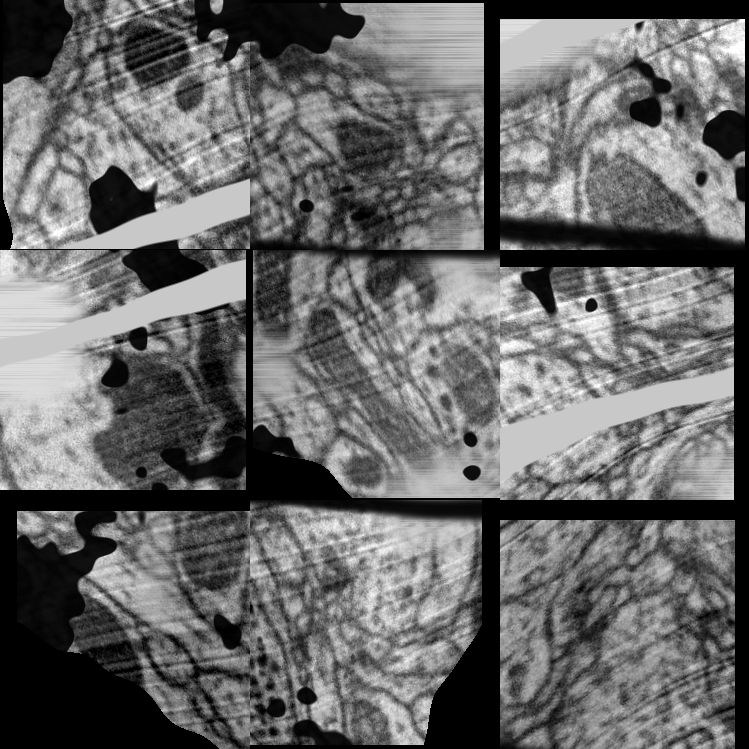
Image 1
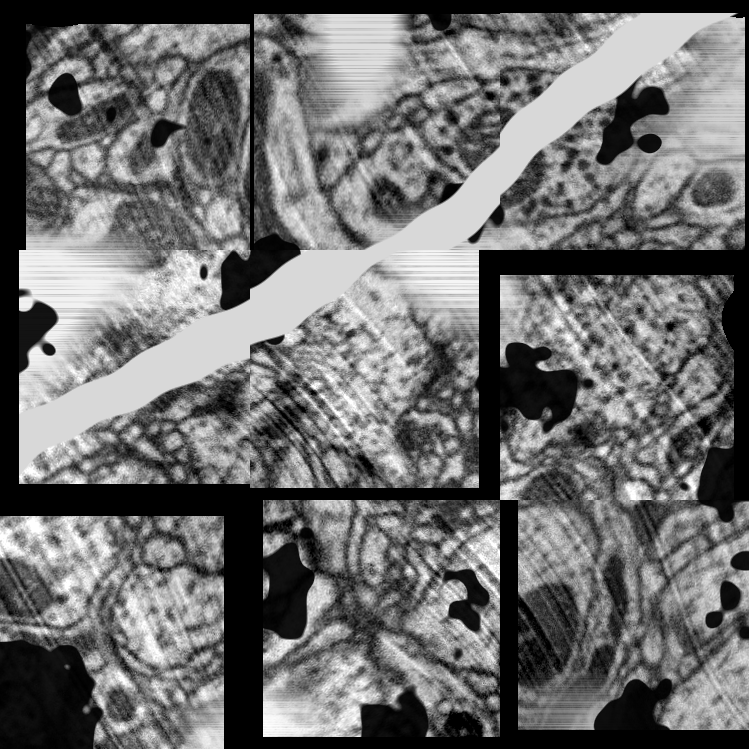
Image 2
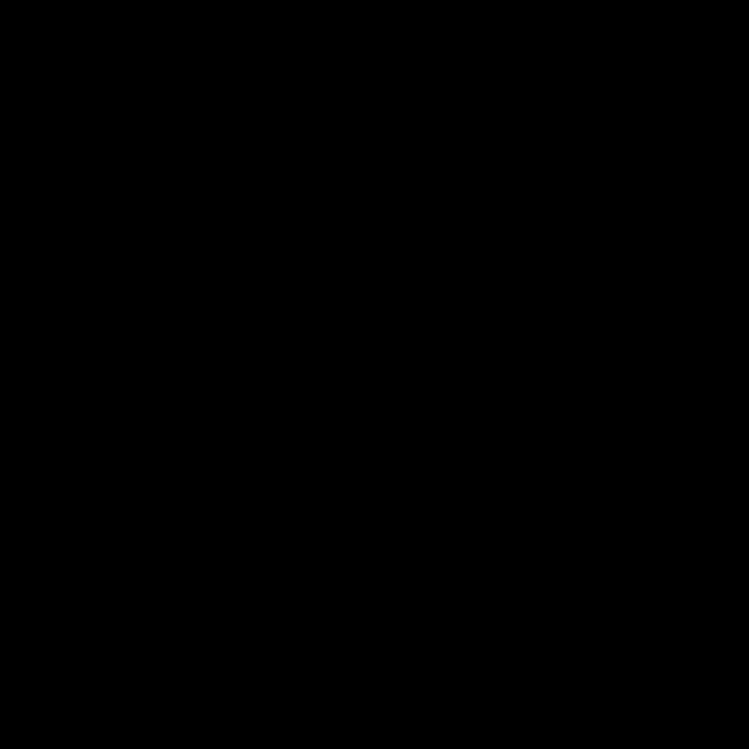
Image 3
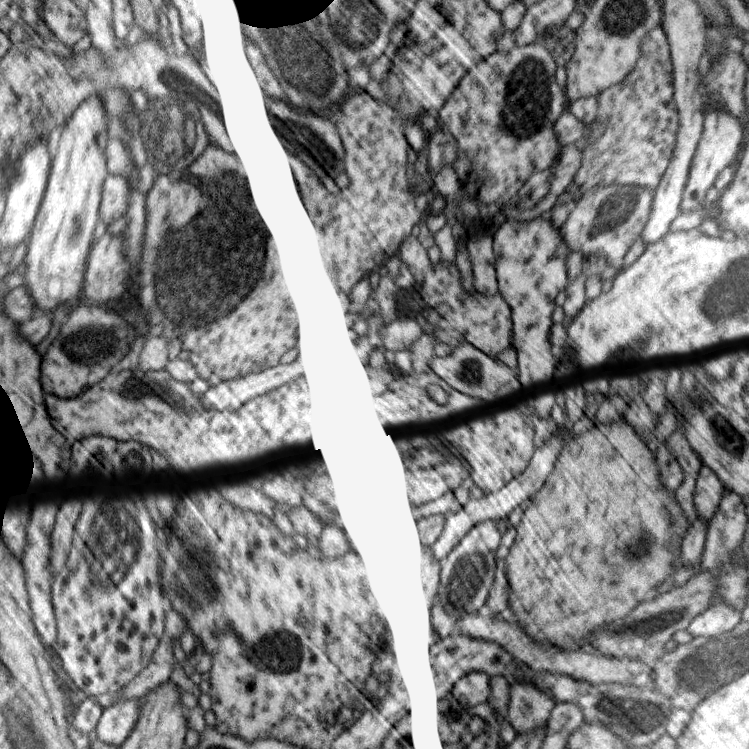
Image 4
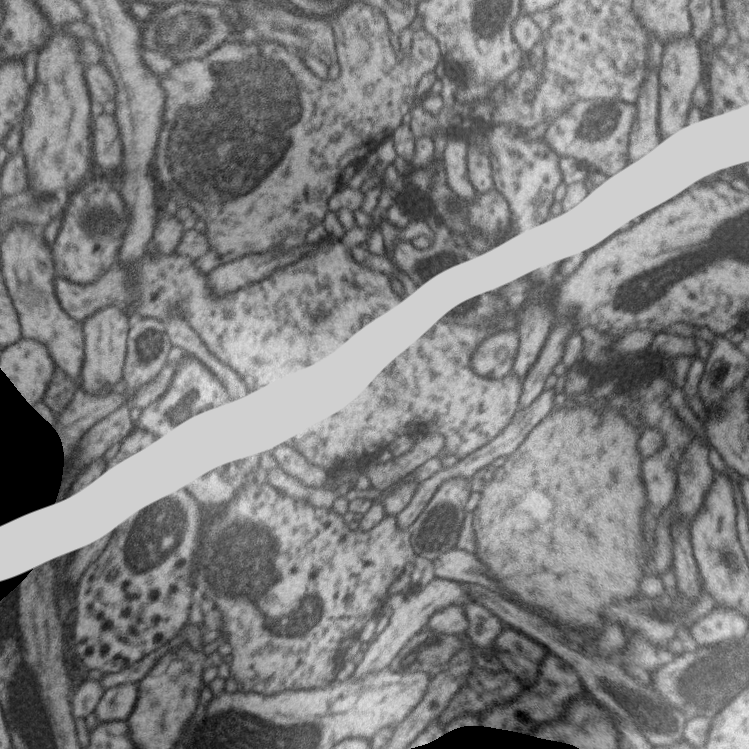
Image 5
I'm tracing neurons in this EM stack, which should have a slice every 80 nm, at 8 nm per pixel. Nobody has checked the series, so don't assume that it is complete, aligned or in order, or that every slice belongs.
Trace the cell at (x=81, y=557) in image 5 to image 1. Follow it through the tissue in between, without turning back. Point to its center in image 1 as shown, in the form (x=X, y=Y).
(x=414, y=401)

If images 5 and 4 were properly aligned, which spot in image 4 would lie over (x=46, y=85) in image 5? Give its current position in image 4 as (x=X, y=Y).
(x=57, y=201)

